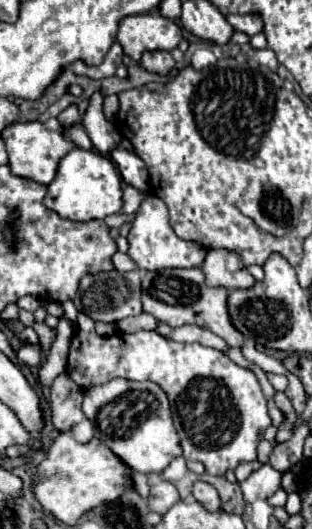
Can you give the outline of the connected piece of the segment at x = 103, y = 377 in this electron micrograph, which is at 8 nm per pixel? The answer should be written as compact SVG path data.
M78 314L66 372L82 390L106 384L114 378L150 380L158 384L170 400L184 458L202 462L208 474L224 476L224 472L236 468L238 462L256 460L256 446L264 430L272 424L268 400L258 378L250 370L234 364L224 352L198 342L182 344L148 330L98 336L94 320L86 314Z

